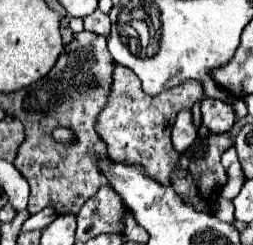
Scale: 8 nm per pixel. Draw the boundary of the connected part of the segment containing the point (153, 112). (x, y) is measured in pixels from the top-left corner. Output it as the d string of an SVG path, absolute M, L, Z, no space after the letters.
M114 63L110 99L96 117L96 133L106 143L108 155L112 159L126 163L140 163L158 183L170 185L170 173L174 171L174 161L178 157L170 141L172 123L182 109L188 109L202 99L204 99L204 91L198 81L186 81L180 87L150 97L142 91L138 77L134 77L130 69Z

